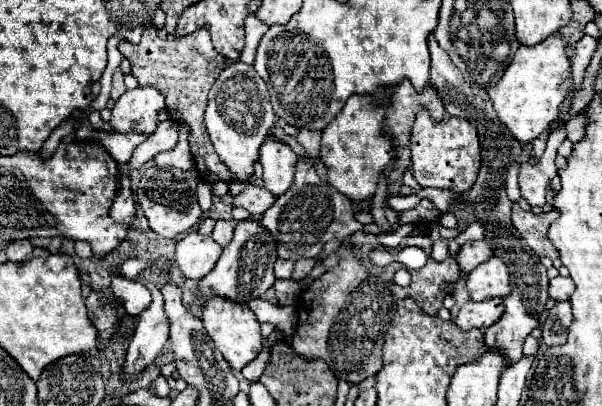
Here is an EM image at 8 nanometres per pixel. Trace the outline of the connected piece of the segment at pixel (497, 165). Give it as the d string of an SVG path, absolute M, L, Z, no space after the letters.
M433 33L427 37L427 43L429 43L429 53L431 53L429 85L435 87L437 95L441 97L447 115L463 117L471 125L475 125L477 131L479 131L479 141L481 141L481 171L479 171L479 177L477 177L475 185L465 195L455 195L455 197L463 197L471 207L475 207L477 219L487 223L485 241L489 241L495 247L495 255L501 257L507 263L509 273L511 273L511 289L513 291L505 299L505 313L497 323L493 323L485 331L485 347L495 347L497 351L503 351L507 365L509 365L509 363L515 363L515 359L519 359L523 355L521 353L523 341L539 325L539 317L545 311L545 303L549 299L549 295L547 295L547 287L549 287L547 269L539 263L539 255L535 255L531 251L531 247L527 247L527 243L523 243L523 239L515 231L515 227L511 223L511 205L513 203L507 199L507 193L505 193L507 169L521 155L521 143L511 135L511 131L507 131L507 127L503 127L501 119L495 115L491 101L483 101L481 97L473 95L471 85L463 79L461 71L451 61L451 57L439 47Z

